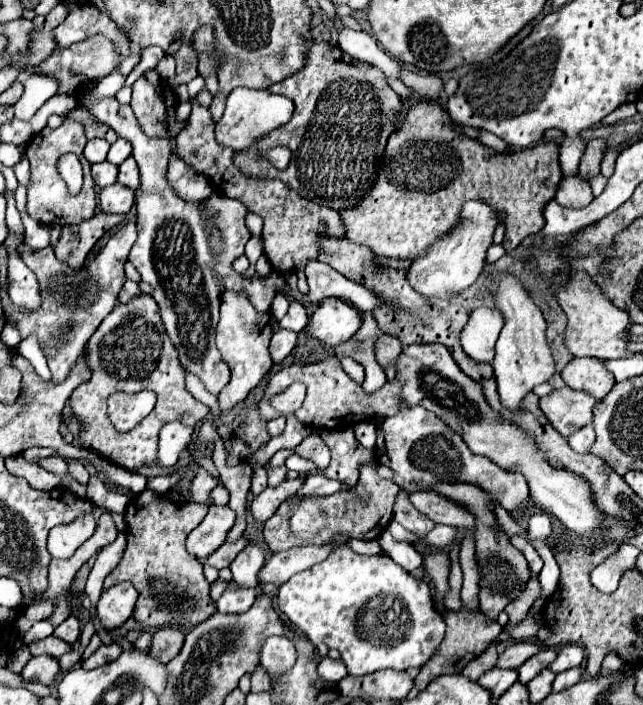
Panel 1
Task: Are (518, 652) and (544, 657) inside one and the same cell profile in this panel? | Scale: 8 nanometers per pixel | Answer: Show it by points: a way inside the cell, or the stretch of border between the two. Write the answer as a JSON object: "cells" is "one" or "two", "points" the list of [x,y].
{"cells":"two","points":[[517,670],[529,657],[534,657],[543,647]]}

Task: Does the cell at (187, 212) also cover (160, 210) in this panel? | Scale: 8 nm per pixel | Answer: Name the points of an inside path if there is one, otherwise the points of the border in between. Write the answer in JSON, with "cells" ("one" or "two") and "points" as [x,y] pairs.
{"cells":"one","points":[[177,212]]}

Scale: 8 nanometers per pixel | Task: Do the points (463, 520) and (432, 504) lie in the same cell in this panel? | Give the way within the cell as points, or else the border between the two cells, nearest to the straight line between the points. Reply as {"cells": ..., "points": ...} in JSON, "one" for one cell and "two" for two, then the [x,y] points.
{"cells":"one","points":[[447,512]]}

